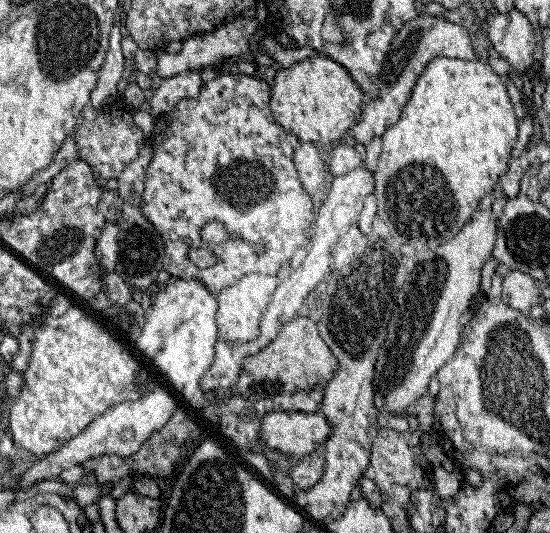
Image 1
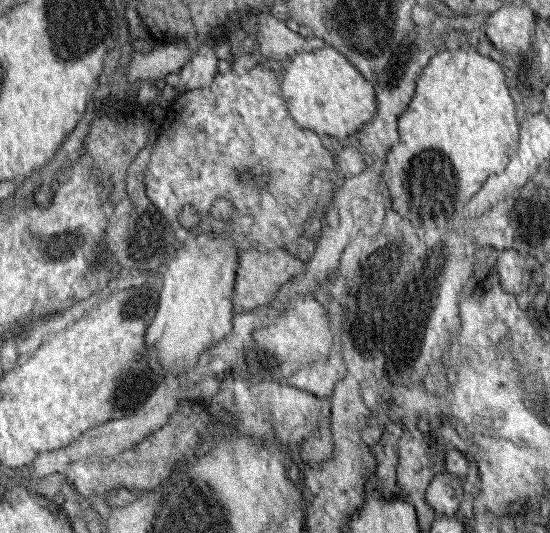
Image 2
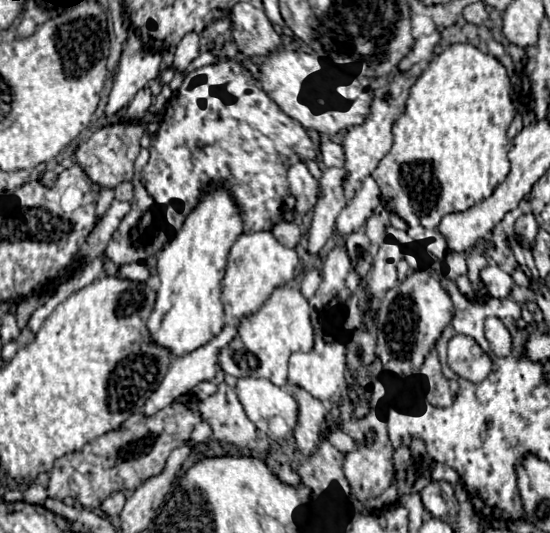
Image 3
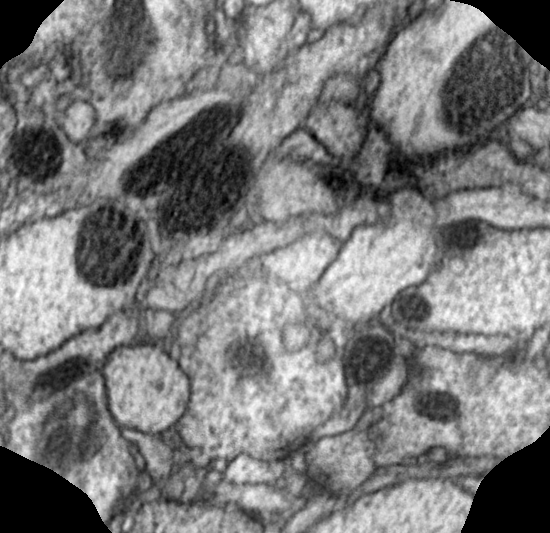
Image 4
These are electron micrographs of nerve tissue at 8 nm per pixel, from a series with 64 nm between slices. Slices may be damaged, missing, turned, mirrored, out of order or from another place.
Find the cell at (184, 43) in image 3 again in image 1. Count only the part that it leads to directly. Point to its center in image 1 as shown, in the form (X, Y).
(186, 86)

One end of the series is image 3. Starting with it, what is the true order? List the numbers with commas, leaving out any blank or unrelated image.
3, 2, 4, 1

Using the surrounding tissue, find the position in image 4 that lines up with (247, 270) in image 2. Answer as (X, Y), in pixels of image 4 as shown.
(308, 275)

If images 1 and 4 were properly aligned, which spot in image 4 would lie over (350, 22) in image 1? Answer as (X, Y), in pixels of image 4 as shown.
(76, 435)

